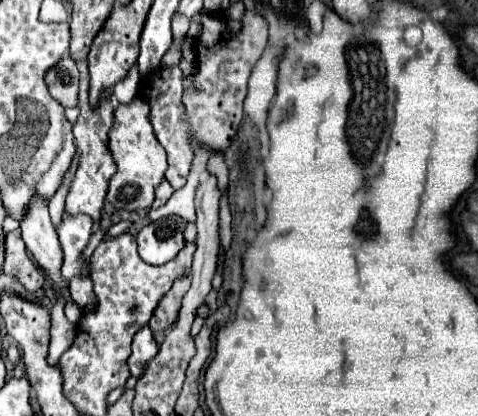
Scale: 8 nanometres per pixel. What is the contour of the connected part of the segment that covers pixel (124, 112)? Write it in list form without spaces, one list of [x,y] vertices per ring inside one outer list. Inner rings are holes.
[[[135,96],[131,104],[119,104],[115,110],[115,122],[109,132],[109,150],[115,158],[117,172],[109,182],[107,202],[111,202],[117,210],[141,210],[151,208],[155,200],[155,188],[165,178],[167,154],[159,140],[153,134],[153,126],[149,120],[149,104],[143,96]]]

